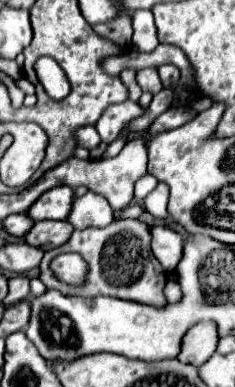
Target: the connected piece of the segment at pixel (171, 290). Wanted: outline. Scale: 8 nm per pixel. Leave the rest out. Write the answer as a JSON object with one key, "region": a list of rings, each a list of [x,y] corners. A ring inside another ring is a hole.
{"region":[[[167,277],[165,281],[165,289],[163,289],[163,295],[167,297],[169,303],[175,303],[181,299],[181,289],[179,289],[179,283],[173,279],[173,277]]]}

